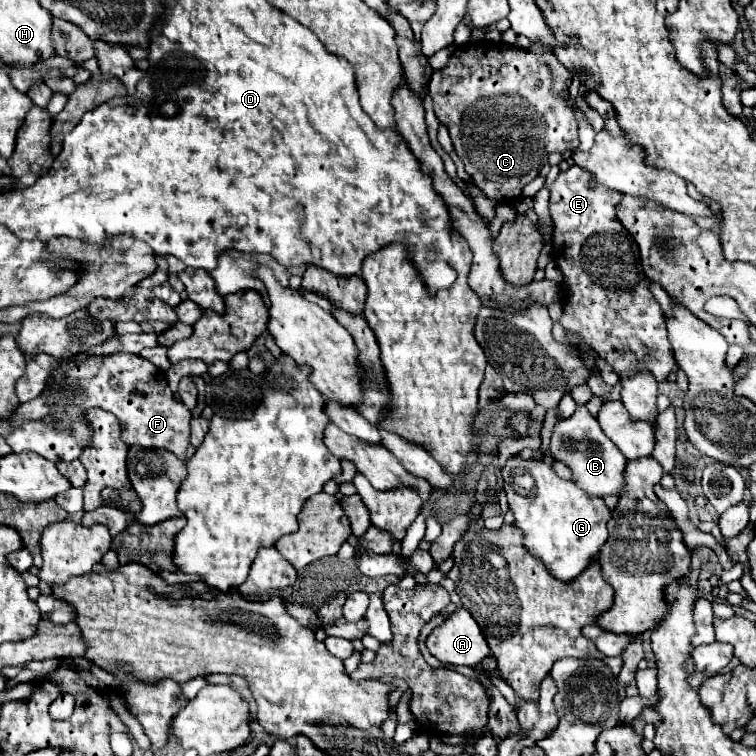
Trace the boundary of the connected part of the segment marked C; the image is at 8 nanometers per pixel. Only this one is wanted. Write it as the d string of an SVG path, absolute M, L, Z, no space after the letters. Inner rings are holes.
M477 41L477 43L465 43L465 45L459 45L455 47L455 51L451 53L447 65L441 69L441 71L433 71L431 75L431 81L429 81L429 89L431 89L431 97L433 97L433 103L435 103L435 115L437 119L447 125L449 129L449 135L451 135L451 141L453 141L453 147L455 147L455 153L459 155L459 159L465 163L465 171L473 177L475 185L495 203L511 203L513 199L519 199L521 197L521 191L523 187L533 181L537 175L539 175L539 169L547 163L547 155L553 153L553 151L571 151L571 149L577 149L579 147L579 137L577 137L577 119L573 115L573 111L569 109L567 101L561 99L561 97L555 97L551 93L551 85L553 85L553 79L551 79L551 73L549 69L539 61L539 55L533 55L525 49L519 49L515 45L495 45L493 41Z

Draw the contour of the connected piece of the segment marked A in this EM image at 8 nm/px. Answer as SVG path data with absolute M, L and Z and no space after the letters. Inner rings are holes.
M457 609L425 639L431 655L449 665L479 665L489 657L489 645L467 609Z

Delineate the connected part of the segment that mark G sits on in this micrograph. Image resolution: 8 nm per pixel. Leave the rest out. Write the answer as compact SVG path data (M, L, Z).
M545 461L535 463L531 473L535 477L537 495L521 497L517 493L507 493L509 509L515 515L515 525L523 531L525 549L539 559L555 579L569 583L599 559L599 549L603 541L607 541L611 511L601 497L591 497L573 481L559 479Z

